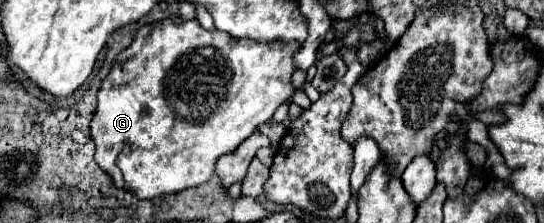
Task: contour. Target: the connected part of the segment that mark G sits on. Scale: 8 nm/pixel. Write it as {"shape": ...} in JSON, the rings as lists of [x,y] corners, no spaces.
{"shape":[[[171,17],[165,21],[159,21],[155,25],[147,25],[141,27],[137,31],[137,37],[133,39],[133,43],[117,55],[115,65],[111,69],[111,73],[107,75],[107,79],[103,81],[101,89],[99,89],[99,105],[97,111],[91,119],[91,139],[97,147],[95,151],[95,161],[97,165],[107,171],[107,175],[113,177],[115,187],[119,189],[127,189],[133,195],[137,195],[139,199],[155,199],[161,195],[173,195],[191,187],[199,187],[203,183],[207,183],[207,179],[213,177],[215,173],[215,161],[221,155],[227,155],[231,151],[235,151],[247,137],[251,137],[255,133],[255,129],[263,123],[269,121],[275,113],[275,109],[285,103],[293,93],[293,85],[291,85],[291,75],[295,71],[295,65],[291,61],[291,55],[299,49],[299,43],[257,43],[251,39],[235,39],[229,33],[223,31],[207,31],[199,25],[199,21],[187,21],[183,17]]]}

